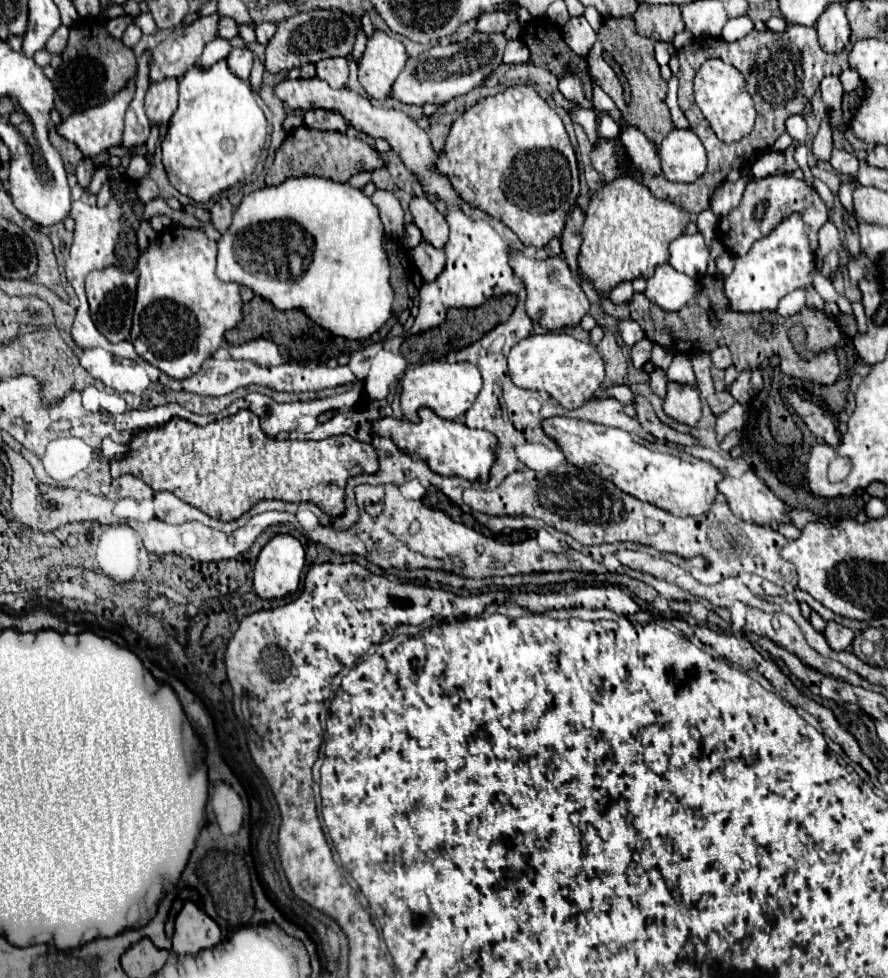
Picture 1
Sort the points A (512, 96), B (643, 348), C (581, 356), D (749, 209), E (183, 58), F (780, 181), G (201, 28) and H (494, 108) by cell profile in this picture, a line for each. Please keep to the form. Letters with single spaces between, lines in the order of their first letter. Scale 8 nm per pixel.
A H
B
C
D F
E G

